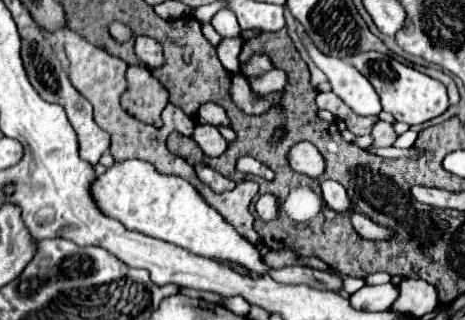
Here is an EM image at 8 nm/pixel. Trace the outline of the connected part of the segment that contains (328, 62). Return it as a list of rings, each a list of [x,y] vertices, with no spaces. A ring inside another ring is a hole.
[[[301,33],[301,43],[307,49],[313,63],[327,75],[333,85],[333,93],[339,95],[345,105],[349,105],[357,115],[379,115],[381,103],[373,85],[355,71],[347,61],[321,53],[305,33]]]

